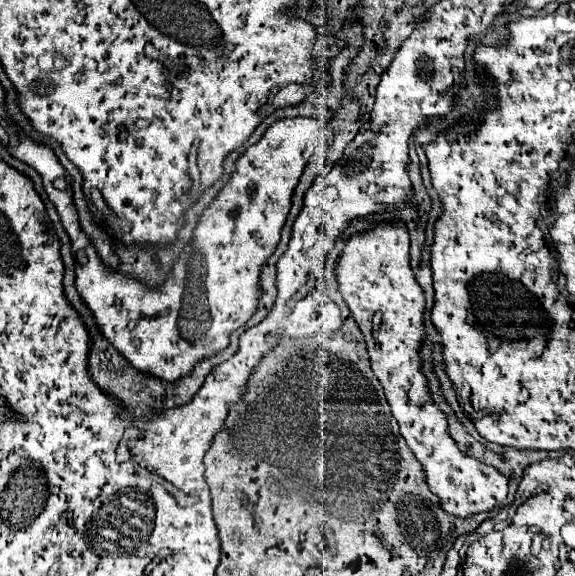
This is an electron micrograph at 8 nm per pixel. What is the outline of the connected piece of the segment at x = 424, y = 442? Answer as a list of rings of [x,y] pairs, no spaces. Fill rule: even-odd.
[[[397,218],[385,220],[373,224],[373,228],[363,234],[349,236],[335,262],[335,278],[353,320],[363,332],[371,368],[401,426],[401,436],[421,462],[425,482],[439,498],[439,506],[457,518],[489,512],[499,506],[507,496],[507,478],[493,466],[465,456],[457,448],[455,440],[447,434],[445,414],[431,400],[427,380],[421,374],[419,346],[425,336],[425,298],[409,266],[409,234],[405,222]]]

